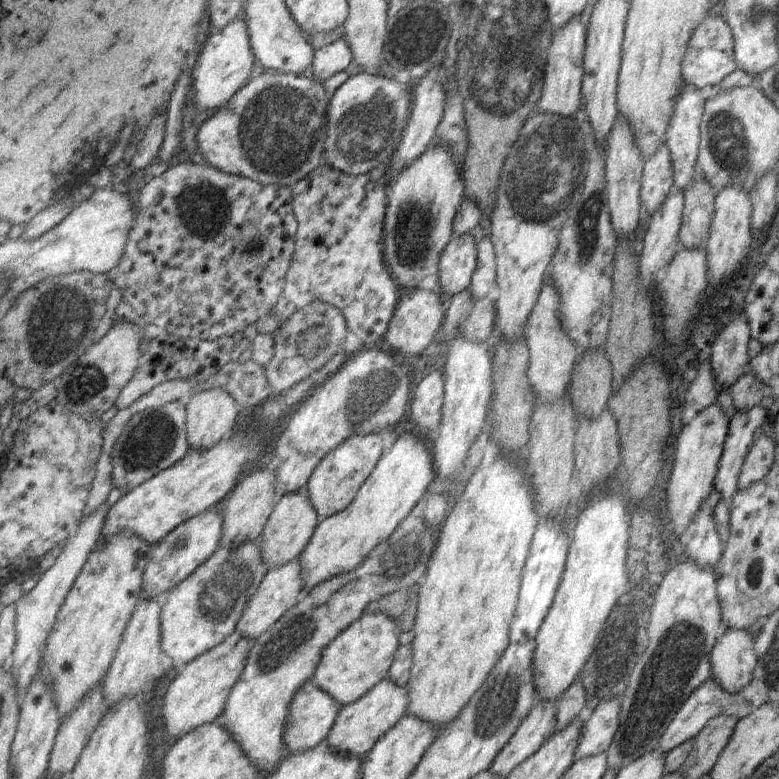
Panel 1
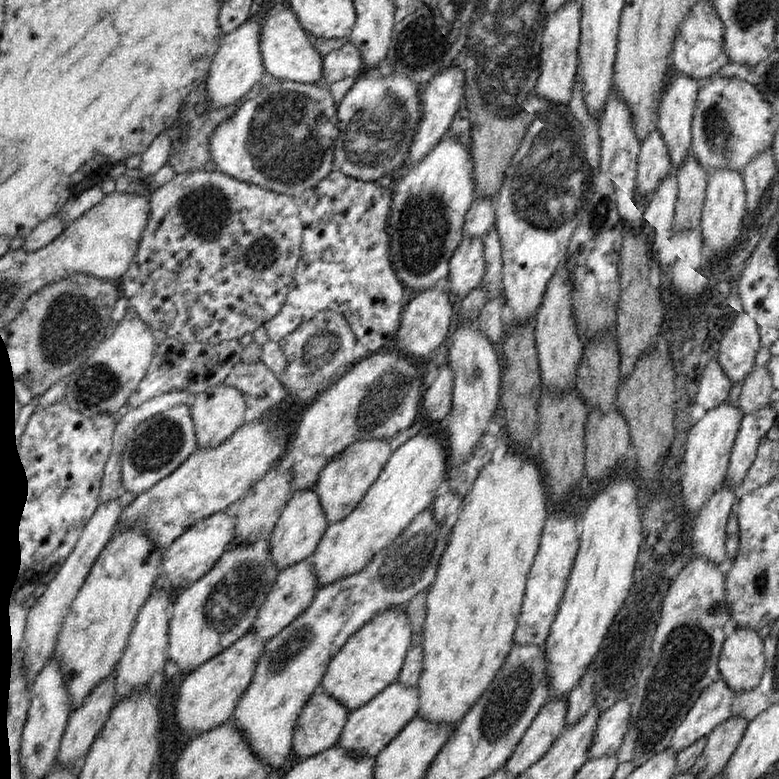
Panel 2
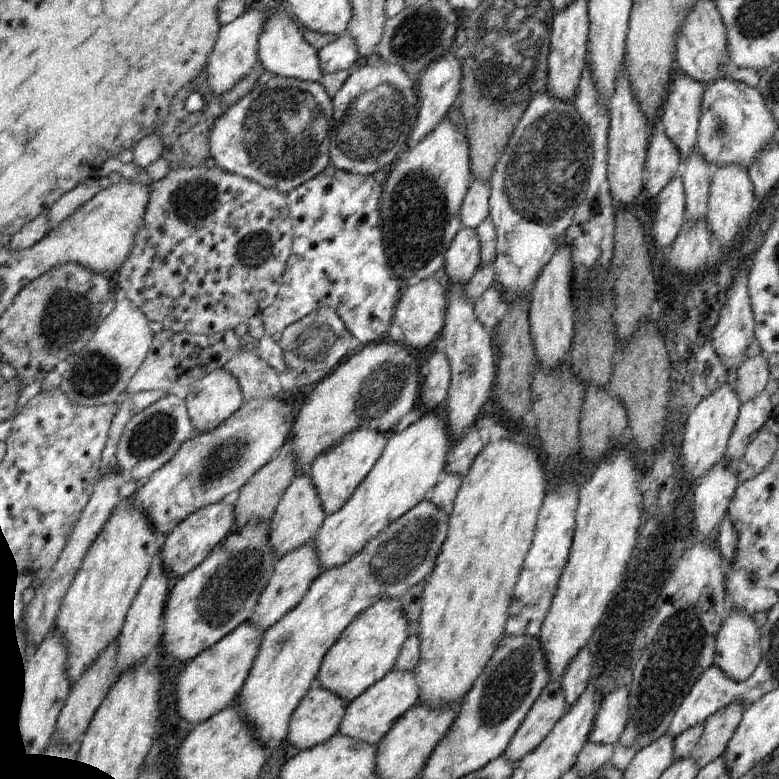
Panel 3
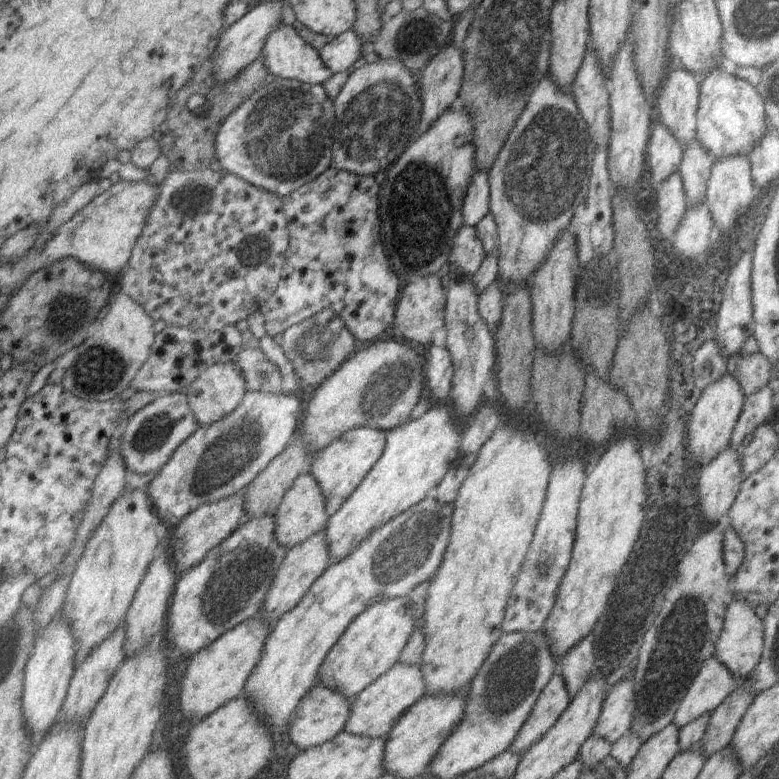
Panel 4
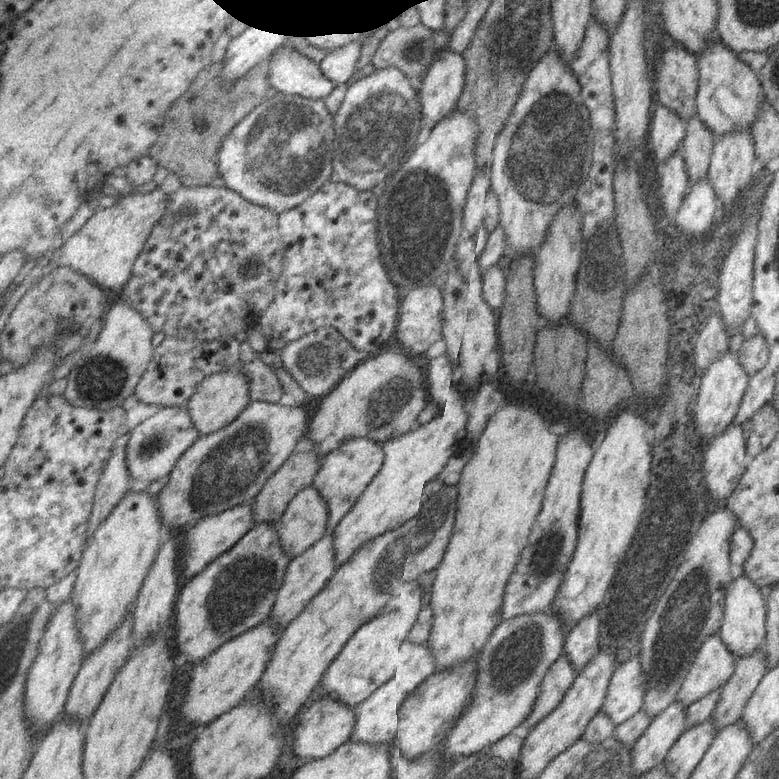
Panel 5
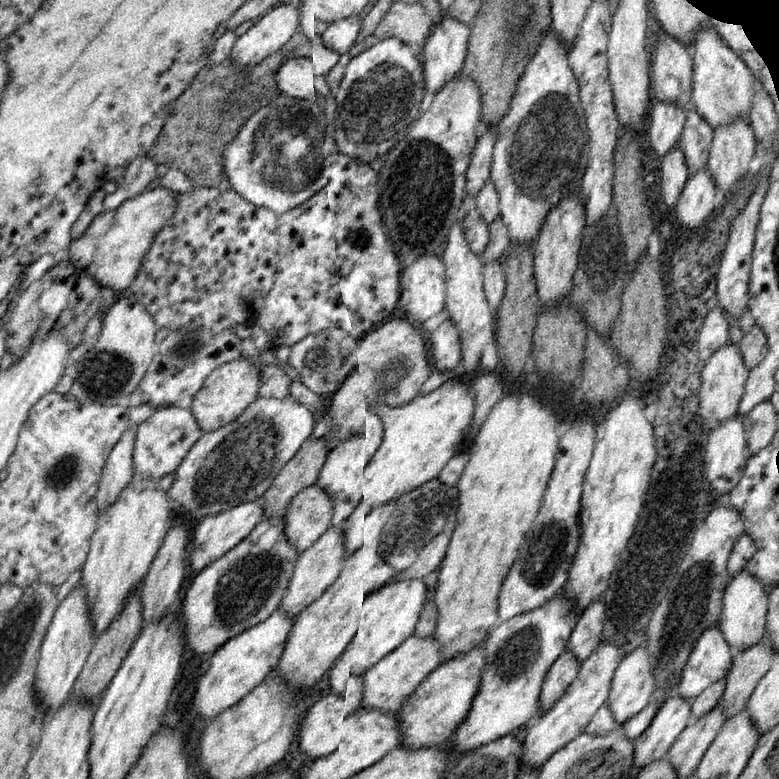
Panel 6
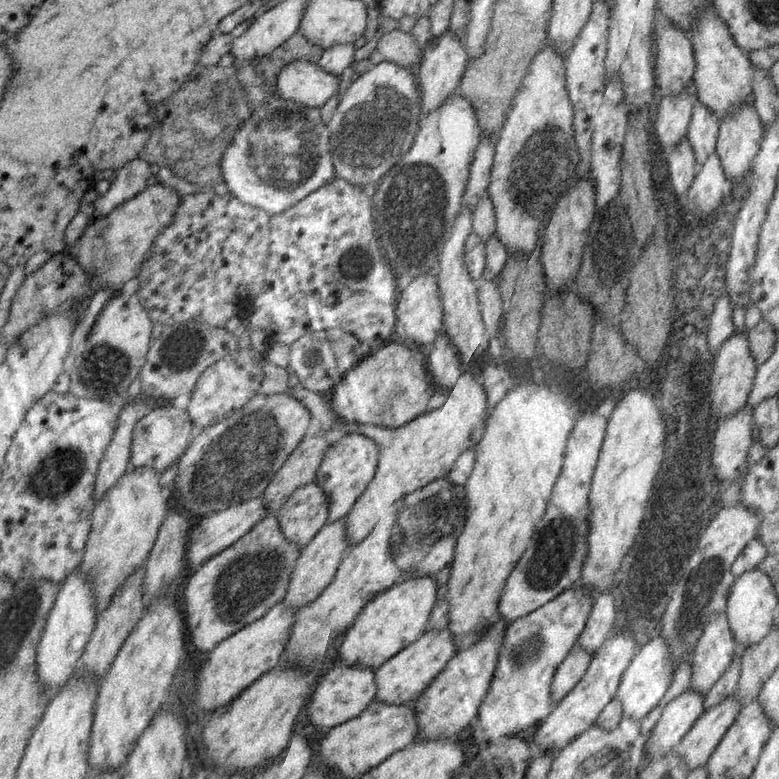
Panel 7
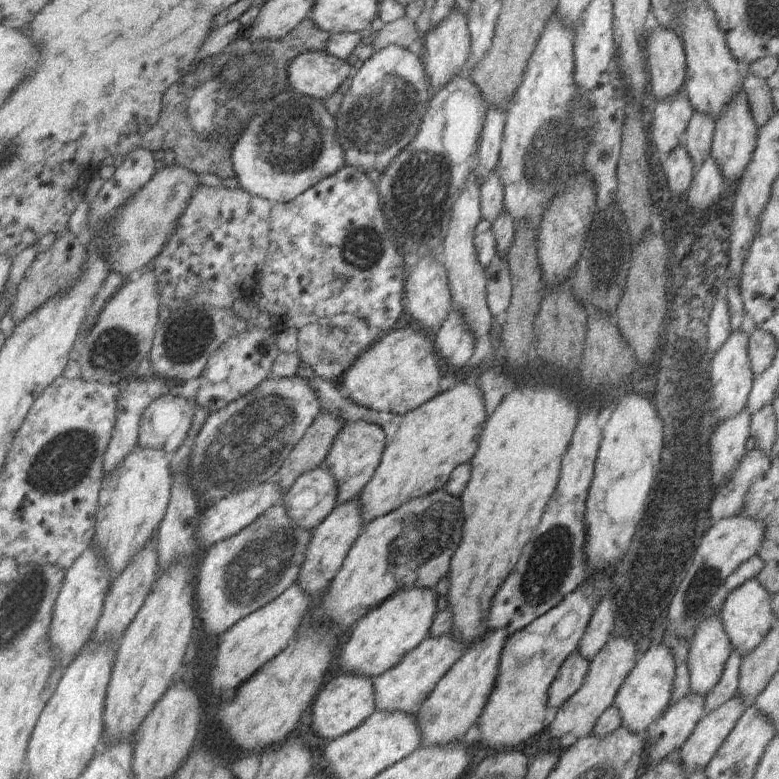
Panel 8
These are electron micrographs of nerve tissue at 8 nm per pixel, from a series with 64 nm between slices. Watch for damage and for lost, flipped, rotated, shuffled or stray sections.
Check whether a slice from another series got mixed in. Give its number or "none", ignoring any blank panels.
none

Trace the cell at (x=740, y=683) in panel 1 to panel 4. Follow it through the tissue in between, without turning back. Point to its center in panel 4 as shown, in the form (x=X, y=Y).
(x=740, y=648)

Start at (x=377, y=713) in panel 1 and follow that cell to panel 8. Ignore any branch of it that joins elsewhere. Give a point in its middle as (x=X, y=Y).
(x=404, y=688)

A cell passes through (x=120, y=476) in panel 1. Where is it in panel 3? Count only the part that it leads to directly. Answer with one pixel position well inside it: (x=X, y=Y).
(x=152, y=438)

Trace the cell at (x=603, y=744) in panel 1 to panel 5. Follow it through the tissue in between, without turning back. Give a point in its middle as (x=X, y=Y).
(x=625, y=693)

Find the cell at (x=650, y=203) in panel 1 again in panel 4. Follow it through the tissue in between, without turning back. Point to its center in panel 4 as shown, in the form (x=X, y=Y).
(x=665, y=153)

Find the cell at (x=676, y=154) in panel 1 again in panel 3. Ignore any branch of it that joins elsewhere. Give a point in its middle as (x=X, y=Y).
(x=681, y=116)

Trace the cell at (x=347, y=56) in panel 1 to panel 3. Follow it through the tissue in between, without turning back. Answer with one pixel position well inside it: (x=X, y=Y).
(x=338, y=56)

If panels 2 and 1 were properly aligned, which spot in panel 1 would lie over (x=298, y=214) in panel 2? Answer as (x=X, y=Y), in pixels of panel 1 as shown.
(x=291, y=207)

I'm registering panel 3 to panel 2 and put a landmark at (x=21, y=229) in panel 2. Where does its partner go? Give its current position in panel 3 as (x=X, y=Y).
(x=14, y=222)

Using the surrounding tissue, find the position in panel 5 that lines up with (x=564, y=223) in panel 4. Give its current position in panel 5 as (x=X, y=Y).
(x=565, y=209)

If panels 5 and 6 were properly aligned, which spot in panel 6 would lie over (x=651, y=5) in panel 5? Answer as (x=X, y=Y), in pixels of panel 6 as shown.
(x=650, y=6)

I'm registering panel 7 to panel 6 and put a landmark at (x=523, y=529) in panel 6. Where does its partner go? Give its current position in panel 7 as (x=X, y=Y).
(x=529, y=529)

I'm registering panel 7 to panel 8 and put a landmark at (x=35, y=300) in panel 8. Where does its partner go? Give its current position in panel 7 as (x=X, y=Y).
(x=29, y=313)

